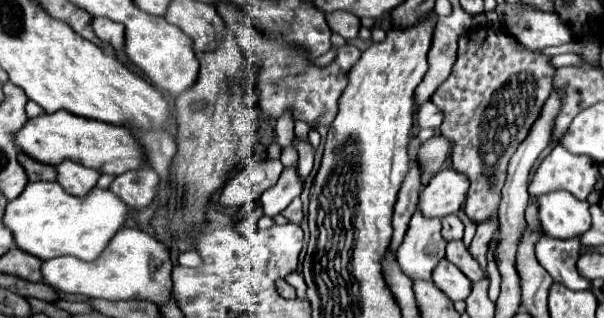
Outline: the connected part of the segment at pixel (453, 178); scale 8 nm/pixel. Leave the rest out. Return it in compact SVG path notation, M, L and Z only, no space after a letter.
M442 169L420 191L418 211L428 219L442 219L456 213L466 201L468 179L454 169Z

